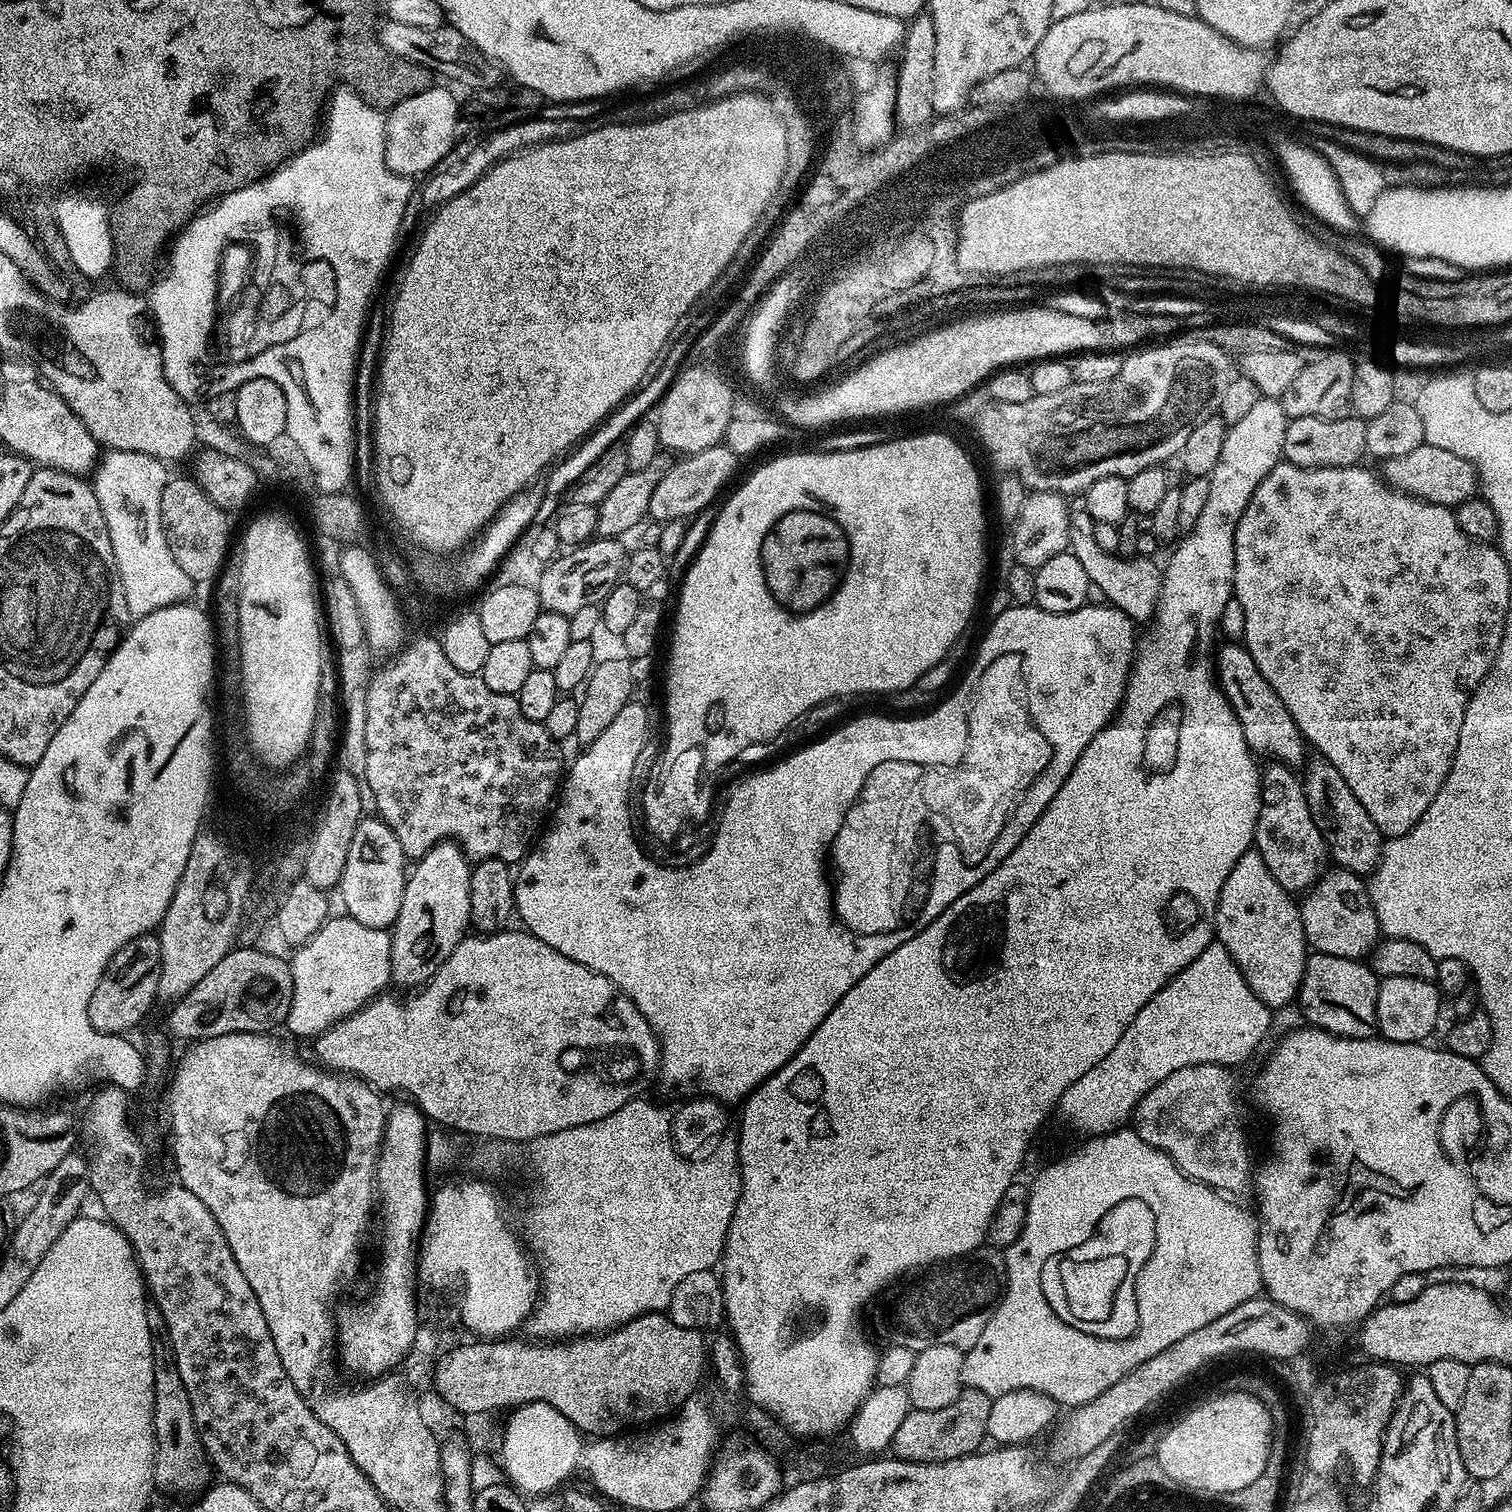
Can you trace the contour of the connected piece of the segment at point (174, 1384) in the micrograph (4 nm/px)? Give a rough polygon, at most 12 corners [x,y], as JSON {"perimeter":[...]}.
{"perimeter":[[175,1360],[155,1364],[155,1487],[197,1493],[209,1463]]}

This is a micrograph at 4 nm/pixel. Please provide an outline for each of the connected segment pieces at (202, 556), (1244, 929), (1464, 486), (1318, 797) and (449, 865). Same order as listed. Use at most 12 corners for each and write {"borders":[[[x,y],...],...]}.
{"borders":[[[169,479],[160,517],[195,582],[215,581],[228,516],[195,479]],[[1263,853],[1234,862],[1215,939],[1273,1010],[1310,955],[1300,904]],[[1420,444],[1383,461],[1393,488],[1458,506],[1478,492],[1476,467]],[[1329,760],[1302,776],[1331,859],[1364,878],[1385,837]],[[455,840],[407,873],[392,980],[423,985],[470,928]]]}

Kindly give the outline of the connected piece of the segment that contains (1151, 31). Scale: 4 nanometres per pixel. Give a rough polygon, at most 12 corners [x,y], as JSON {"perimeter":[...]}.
{"perimeter":[[1152,4],[1053,20],[1034,70],[1065,96],[1126,80],[1250,92],[1266,56]]}

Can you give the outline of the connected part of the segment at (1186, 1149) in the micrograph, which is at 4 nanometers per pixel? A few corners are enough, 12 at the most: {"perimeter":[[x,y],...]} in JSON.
{"perimeter":[[1231,1067],[1174,1070],[1134,1130],[1225,1194],[1254,1180]]}

